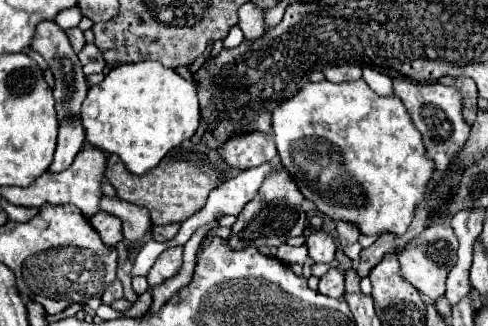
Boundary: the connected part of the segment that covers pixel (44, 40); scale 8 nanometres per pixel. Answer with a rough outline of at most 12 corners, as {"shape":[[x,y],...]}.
{"shape":[[56,22],[36,28],[30,48],[54,74],[58,120],[78,118],[86,76]]}

